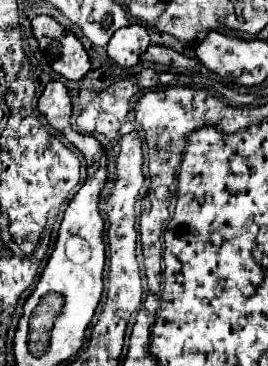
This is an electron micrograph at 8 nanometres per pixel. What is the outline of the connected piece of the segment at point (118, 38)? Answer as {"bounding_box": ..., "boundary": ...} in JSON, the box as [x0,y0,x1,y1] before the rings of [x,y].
{"bounding_box":[107,25,149,67],"boundary":[[[129,25],[123,29],[117,29],[107,45],[109,57],[123,67],[135,67],[139,63],[139,57],[149,47],[149,35],[143,25]]]}

